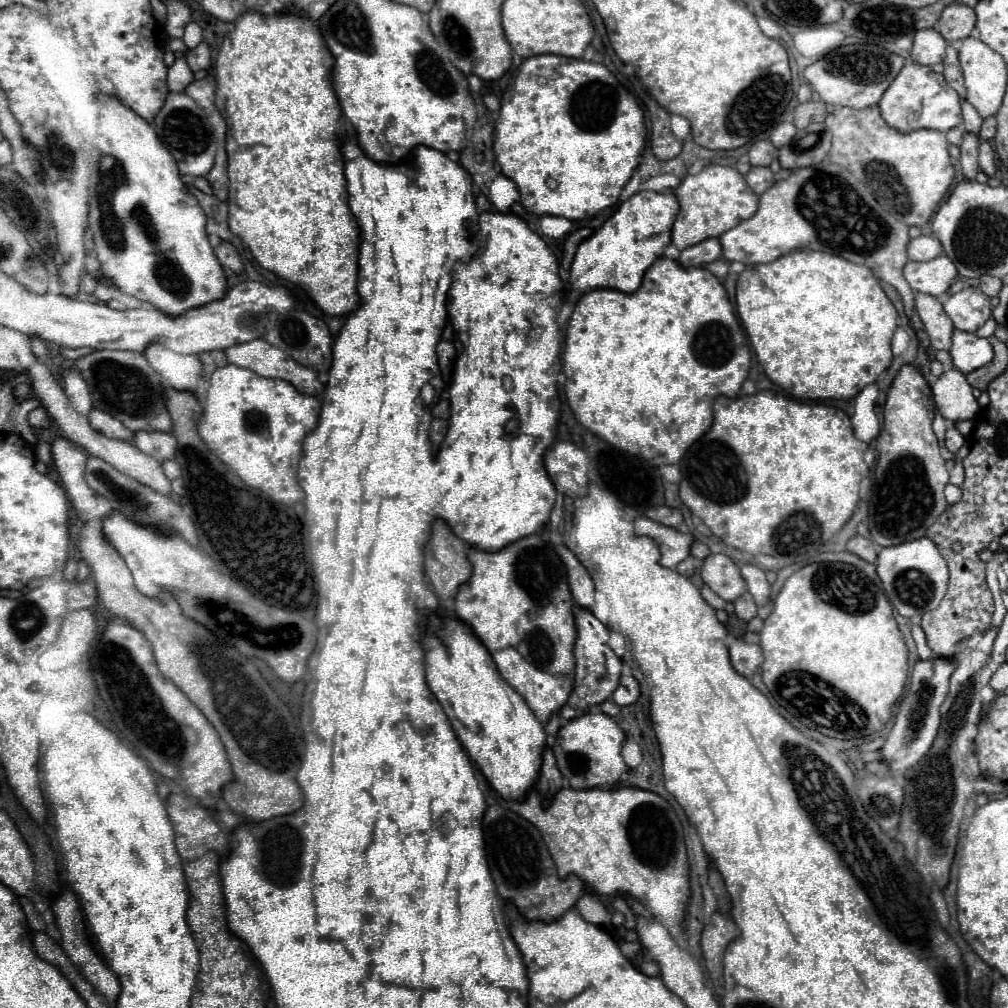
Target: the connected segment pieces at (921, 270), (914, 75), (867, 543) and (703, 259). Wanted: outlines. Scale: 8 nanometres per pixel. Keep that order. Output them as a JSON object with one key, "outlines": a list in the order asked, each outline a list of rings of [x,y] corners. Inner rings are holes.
{"outlines":[[[[941,254],[927,262],[907,262],[903,276],[913,290],[931,296],[943,296],[955,280],[957,270],[955,264],[945,254]]],[[[919,30],[913,32],[911,36],[899,36],[893,42],[899,50],[907,52],[909,56],[903,58],[905,62],[899,76],[893,80],[893,84],[887,88],[887,92],[883,94],[883,98],[879,102],[881,116],[891,128],[897,128],[901,132],[913,132],[919,128],[933,128],[933,130],[941,130],[941,132],[947,132],[955,127],[963,130],[963,110],[961,110],[963,98],[959,96],[959,92],[951,90],[951,86],[947,86],[947,82],[943,78],[945,64],[937,62],[933,66],[925,66],[925,64],[917,64],[911,60],[915,34],[919,34]]],[[[853,536],[847,542],[847,550],[857,554],[859,558],[867,560],[867,562],[875,562],[877,560],[877,548],[873,544],[871,538],[863,538],[863,536]]],[[[709,238],[709,240],[703,240],[695,246],[689,246],[681,252],[679,256],[679,264],[685,266],[685,268],[691,268],[691,266],[705,266],[709,262],[715,262],[721,258],[721,242],[717,238]]]]}

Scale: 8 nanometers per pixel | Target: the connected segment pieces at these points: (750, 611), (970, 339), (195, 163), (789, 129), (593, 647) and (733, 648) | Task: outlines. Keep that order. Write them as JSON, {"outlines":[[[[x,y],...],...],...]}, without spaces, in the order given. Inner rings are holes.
{"outlines":[[[[749,592],[741,594],[741,596],[733,602],[733,606],[735,606],[735,614],[737,614],[741,620],[745,620],[745,622],[749,622],[749,620],[757,614],[757,604],[755,604],[755,600],[751,598]]],[[[955,330],[953,346],[951,346],[953,364],[961,372],[973,372],[979,366],[985,366],[993,358],[993,346],[987,338],[979,338],[977,334]]],[[[171,92],[165,100],[165,106],[161,108],[161,112],[155,116],[153,120],[153,128],[159,136],[159,140],[165,144],[165,148],[171,152],[171,156],[175,158],[179,172],[181,174],[191,174],[191,176],[207,176],[211,166],[215,164],[215,150],[217,150],[217,142],[211,134],[211,128],[207,124],[207,116],[203,108],[185,92]]],[[[783,122],[783,124],[779,124],[779,126],[775,126],[773,128],[773,132],[771,132],[771,142],[777,146],[777,148],[781,148],[781,146],[785,146],[785,144],[789,144],[791,142],[791,138],[795,136],[795,132],[797,132],[797,128],[793,126],[793,124],[789,124],[789,122]]],[[[575,606],[573,612],[575,612],[575,626],[577,626],[577,642],[573,648],[573,654],[577,660],[577,670],[575,670],[573,692],[567,700],[567,704],[573,708],[587,710],[589,706],[605,702],[615,692],[615,686],[619,686],[623,660],[607,644],[609,628],[603,622],[599,622],[591,610],[583,610],[581,606]]],[[[735,640],[729,646],[729,658],[731,658],[733,668],[741,676],[751,678],[757,672],[757,668],[761,666],[761,662],[763,662],[763,652],[761,652],[761,648],[757,644]]]]}

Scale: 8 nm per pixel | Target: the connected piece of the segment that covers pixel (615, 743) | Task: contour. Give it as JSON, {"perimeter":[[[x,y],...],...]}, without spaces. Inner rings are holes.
{"perimeter":[[[603,712],[583,714],[579,718],[569,720],[565,726],[559,728],[553,754],[569,786],[577,790],[585,790],[585,788],[595,788],[603,784],[615,784],[619,776],[627,770],[627,764],[621,758],[623,742],[625,742],[625,732],[615,722],[615,718]]]}

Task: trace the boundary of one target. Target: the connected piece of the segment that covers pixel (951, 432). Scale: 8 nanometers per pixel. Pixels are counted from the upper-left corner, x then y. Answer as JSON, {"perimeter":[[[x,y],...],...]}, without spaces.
{"perimeter":[[[949,424],[947,434],[945,434],[945,446],[947,446],[947,450],[951,450],[951,452],[955,454],[963,444],[965,444],[965,438],[957,432],[957,428],[955,428],[955,426],[951,426],[951,424]]]}

